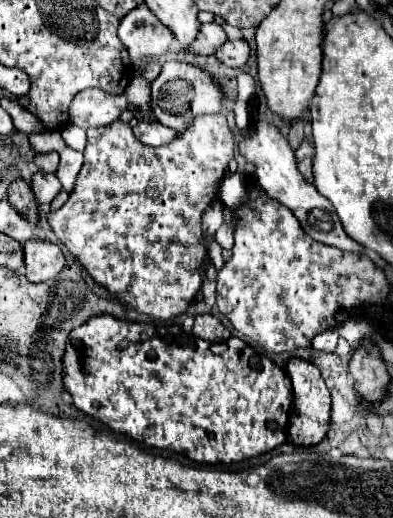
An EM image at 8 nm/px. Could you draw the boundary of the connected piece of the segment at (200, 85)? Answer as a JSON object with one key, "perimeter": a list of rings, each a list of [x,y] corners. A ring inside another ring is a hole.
{"perimeter":[[[169,61],[163,65],[159,77],[151,83],[151,107],[159,123],[175,129],[177,133],[185,131],[197,115],[213,115],[223,109],[223,85],[217,83],[205,69],[189,63]]]}

